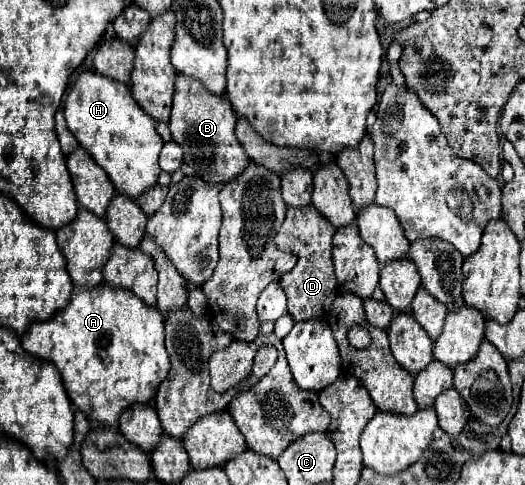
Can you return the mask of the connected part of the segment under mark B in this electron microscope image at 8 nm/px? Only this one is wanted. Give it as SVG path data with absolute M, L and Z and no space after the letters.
M177 74L169 128L173 140L183 148L185 164L195 168L197 176L207 180L207 184L211 186L227 184L229 180L237 178L251 162L241 142L235 136L235 124L237 124L237 116L229 100L223 100L207 92L197 80Z

